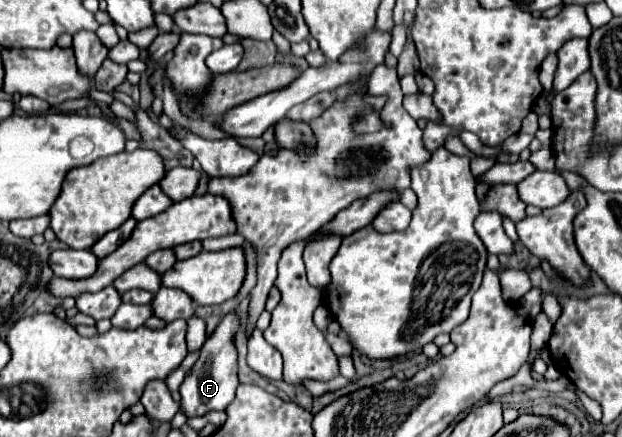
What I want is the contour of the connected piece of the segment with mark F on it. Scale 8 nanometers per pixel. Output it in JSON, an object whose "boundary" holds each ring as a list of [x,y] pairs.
{"boundary":[[[230,313],[216,327],[216,331],[206,339],[200,359],[192,367],[192,375],[186,377],[180,387],[180,395],[182,395],[180,409],[186,417],[220,411],[220,409],[226,409],[228,403],[232,403],[236,395],[236,387],[238,387],[238,355],[236,355],[236,347],[232,341],[236,329],[238,329],[238,317]]]}

